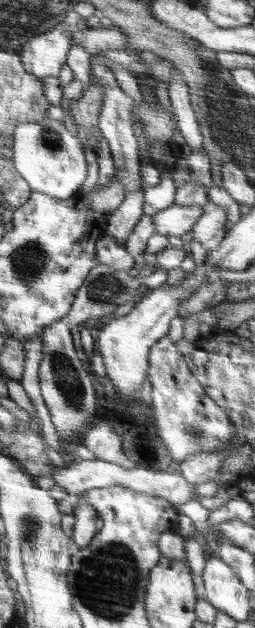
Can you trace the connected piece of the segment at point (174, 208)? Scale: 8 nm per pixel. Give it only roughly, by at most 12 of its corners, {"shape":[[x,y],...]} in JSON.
{"shape":[[174,204],[152,216],[156,232],[180,237],[202,216],[202,207]]}

